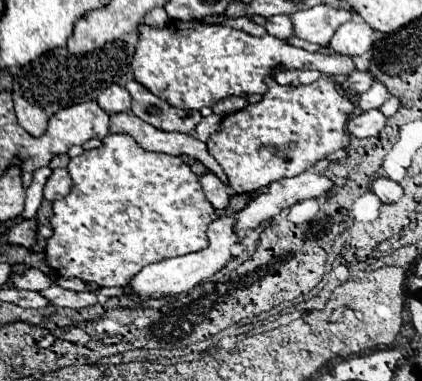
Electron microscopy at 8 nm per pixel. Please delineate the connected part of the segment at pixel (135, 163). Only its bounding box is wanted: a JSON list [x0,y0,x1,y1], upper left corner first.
[45,134,215,286]

